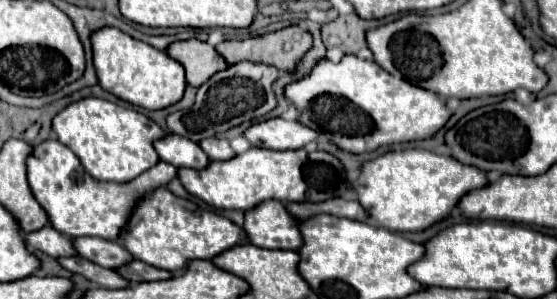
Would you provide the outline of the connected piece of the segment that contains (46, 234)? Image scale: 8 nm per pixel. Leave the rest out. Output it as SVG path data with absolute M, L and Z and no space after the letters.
M49 224L37 232L31 232L25 236L25 244L29 246L29 250L41 250L53 258L59 256L75 256L77 252L71 246L71 238L57 232L55 228L51 228Z

